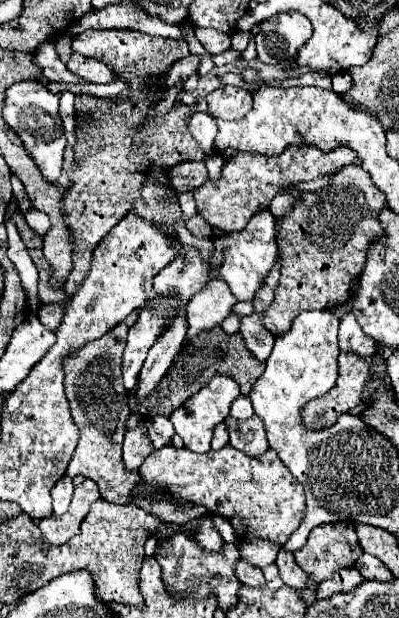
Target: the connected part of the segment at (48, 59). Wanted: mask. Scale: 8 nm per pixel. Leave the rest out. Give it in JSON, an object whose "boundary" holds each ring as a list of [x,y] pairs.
{"boundary":[[[45,41],[38,48],[35,62],[39,67],[43,67],[43,75],[53,81],[53,73],[57,73],[57,69],[67,69],[59,59],[57,59],[57,51],[53,41]]]}

